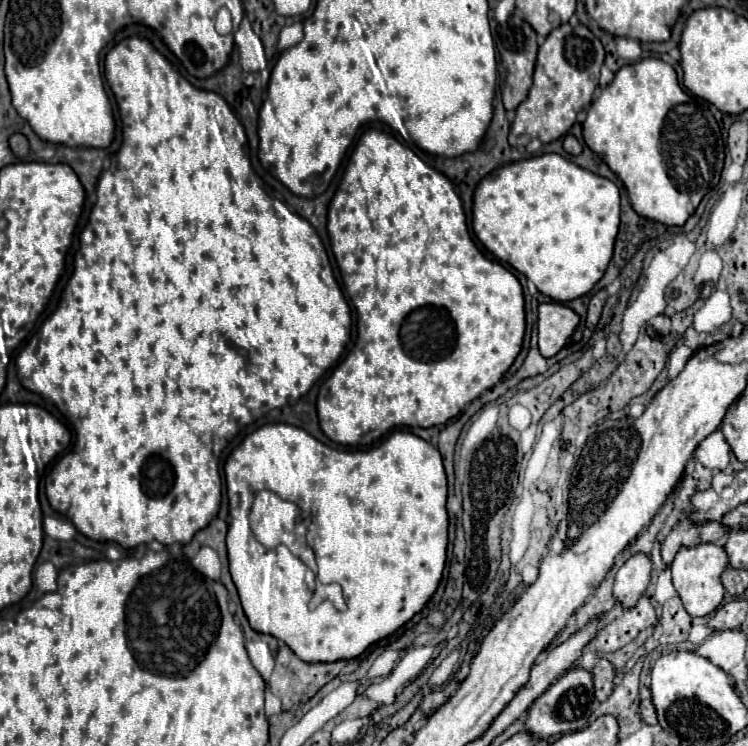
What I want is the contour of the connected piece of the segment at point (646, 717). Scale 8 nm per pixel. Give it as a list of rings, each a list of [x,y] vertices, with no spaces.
[[[641,700],[641,718],[645,724],[657,724],[657,714],[651,700]]]

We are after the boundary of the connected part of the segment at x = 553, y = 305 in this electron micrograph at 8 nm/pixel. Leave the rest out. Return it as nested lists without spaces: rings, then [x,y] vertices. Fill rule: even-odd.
[[[543,302],[537,308],[537,332],[539,332],[539,352],[545,358],[555,356],[569,336],[575,332],[579,324],[579,316],[559,304],[559,302]]]

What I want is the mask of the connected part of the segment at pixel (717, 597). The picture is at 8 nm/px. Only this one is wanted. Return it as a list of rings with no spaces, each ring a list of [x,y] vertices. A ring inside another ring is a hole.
[[[699,544],[693,548],[683,546],[675,554],[675,560],[669,566],[673,572],[673,586],[675,586],[677,594],[681,596],[685,610],[691,616],[705,616],[719,608],[719,604],[723,602],[723,594],[725,594],[725,588],[721,584],[721,572],[727,566],[729,566],[727,554],[717,544]]]

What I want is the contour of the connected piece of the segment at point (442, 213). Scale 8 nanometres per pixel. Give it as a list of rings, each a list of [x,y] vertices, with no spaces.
[[[367,130],[361,134],[349,164],[345,168],[345,174],[341,178],[341,184],[329,204],[329,216],[327,216],[327,232],[331,238],[331,248],[341,272],[341,280],[345,286],[347,296],[351,298],[355,310],[357,310],[357,340],[355,346],[349,350],[349,354],[343,358],[343,362],[331,372],[331,376],[321,384],[317,394],[317,416],[321,430],[339,444],[345,446],[367,446],[375,440],[379,440],[383,434],[387,434],[391,428],[397,426],[439,426],[455,418],[463,406],[471,400],[475,400],[481,392],[493,388],[501,376],[509,370],[509,366],[515,362],[523,332],[525,332],[525,312],[523,312],[523,288],[515,274],[511,274],[505,266],[501,266],[495,260],[489,260],[483,256],[483,252],[475,246],[475,242],[469,236],[465,214],[461,208],[461,200],[453,190],[453,184],[447,176],[437,172],[435,168],[427,166],[421,158],[415,156],[415,152],[401,142],[397,142],[393,136],[379,132],[379,130]]]

